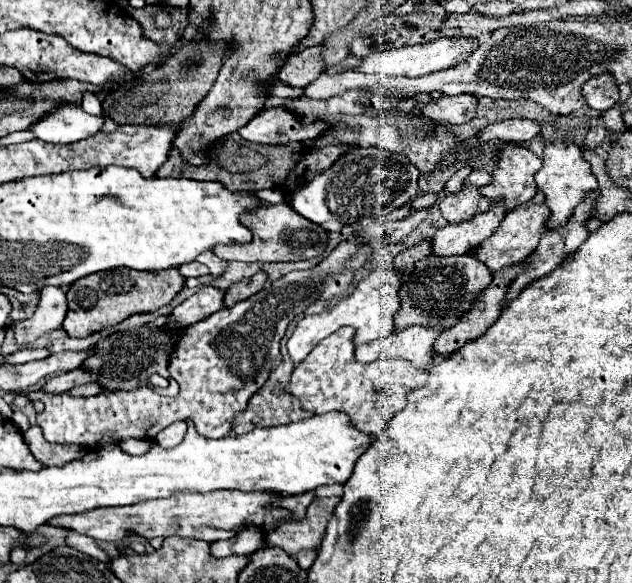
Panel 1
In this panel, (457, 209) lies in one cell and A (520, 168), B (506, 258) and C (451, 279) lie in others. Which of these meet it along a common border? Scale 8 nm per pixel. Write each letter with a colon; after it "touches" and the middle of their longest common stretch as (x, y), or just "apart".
A: touches (482, 186)
B: apart
C: apart

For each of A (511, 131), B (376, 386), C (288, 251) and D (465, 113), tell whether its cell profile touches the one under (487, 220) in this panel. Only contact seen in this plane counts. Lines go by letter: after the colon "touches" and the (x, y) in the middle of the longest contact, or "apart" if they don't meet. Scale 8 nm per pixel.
A: apart
B: apart
C: apart
D: apart

